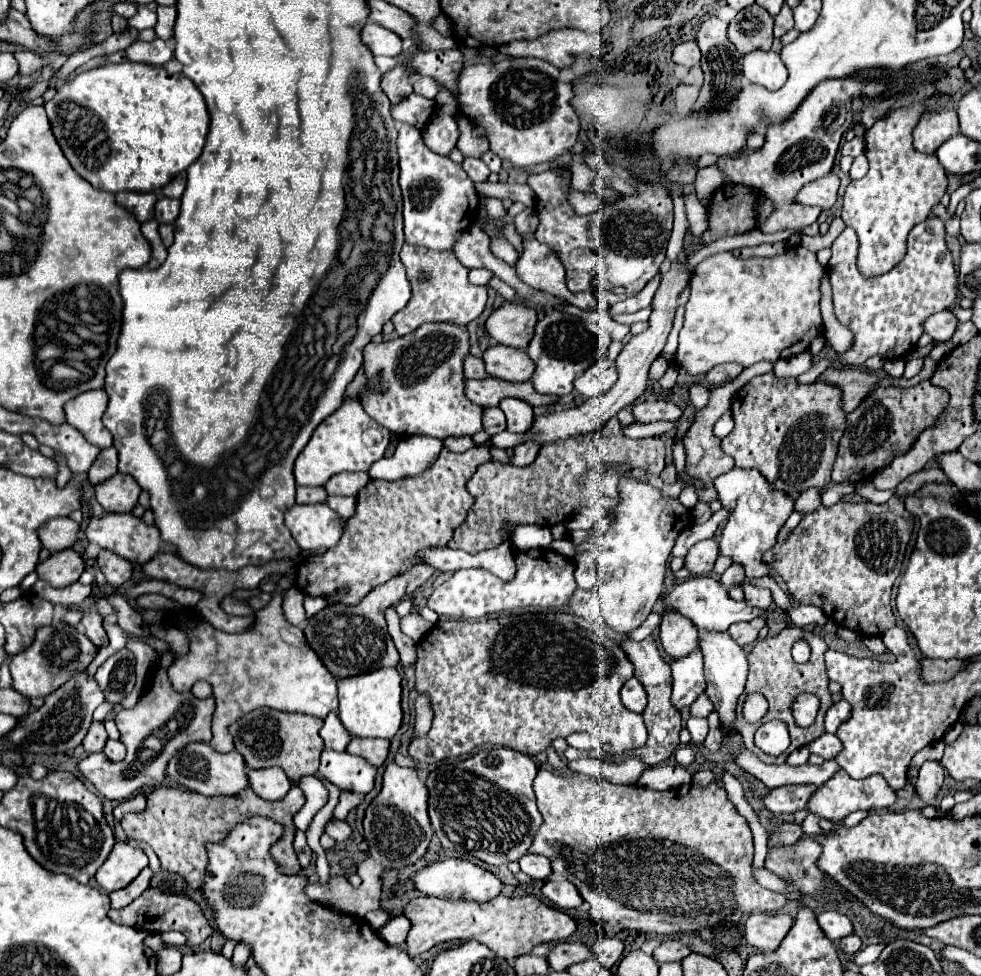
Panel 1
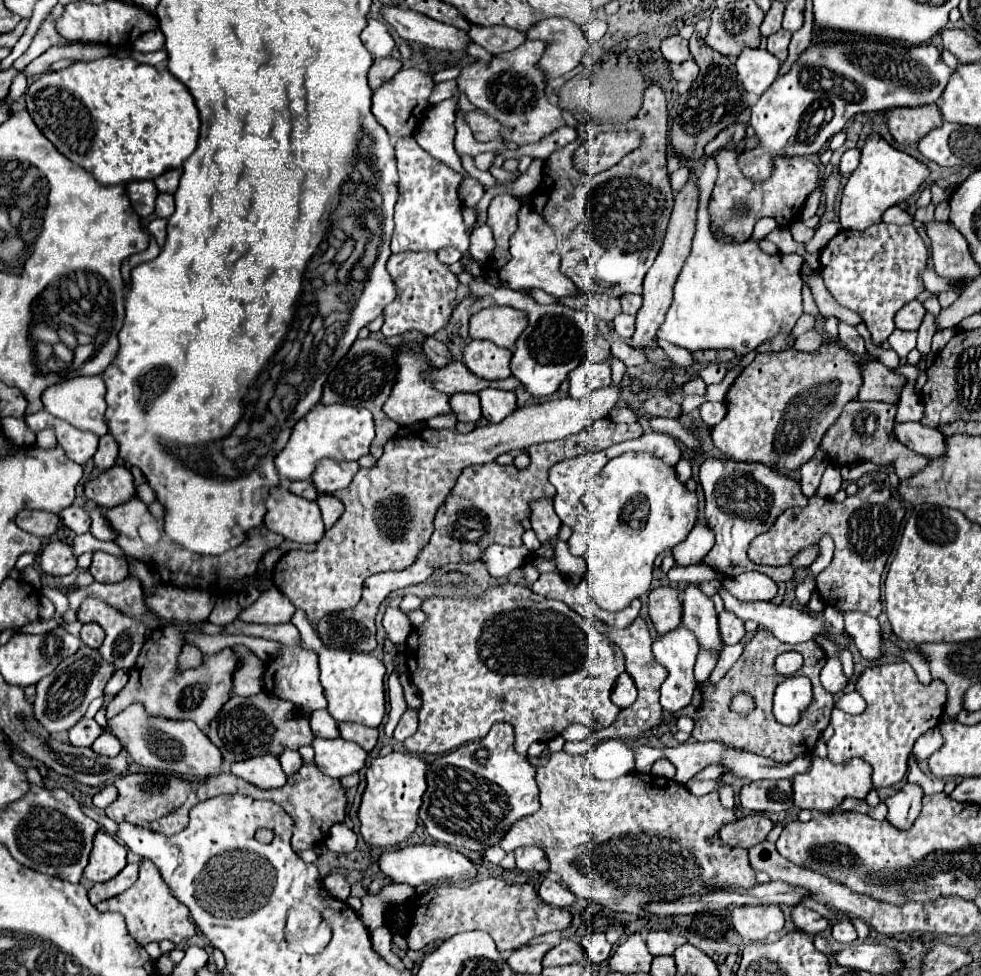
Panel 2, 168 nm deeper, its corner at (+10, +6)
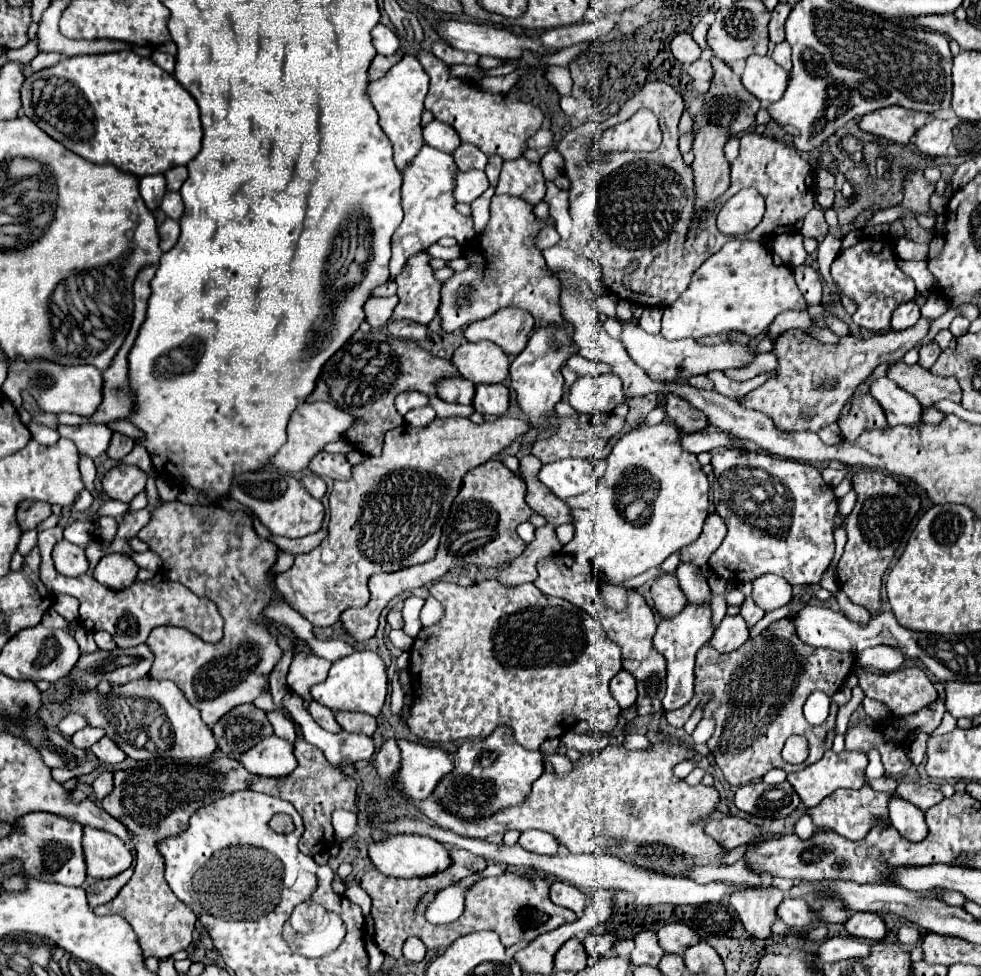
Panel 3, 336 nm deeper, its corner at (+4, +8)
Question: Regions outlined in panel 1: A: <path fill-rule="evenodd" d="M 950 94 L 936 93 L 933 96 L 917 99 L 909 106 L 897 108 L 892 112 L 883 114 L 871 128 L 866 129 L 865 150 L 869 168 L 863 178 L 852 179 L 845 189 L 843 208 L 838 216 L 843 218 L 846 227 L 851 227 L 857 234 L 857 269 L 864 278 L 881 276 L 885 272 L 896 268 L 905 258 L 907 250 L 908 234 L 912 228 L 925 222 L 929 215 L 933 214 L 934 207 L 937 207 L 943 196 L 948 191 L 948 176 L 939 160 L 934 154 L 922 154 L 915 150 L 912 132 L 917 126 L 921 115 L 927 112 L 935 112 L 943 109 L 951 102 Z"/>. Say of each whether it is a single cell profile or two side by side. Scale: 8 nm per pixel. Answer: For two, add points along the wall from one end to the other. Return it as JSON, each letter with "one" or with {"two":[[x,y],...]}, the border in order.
{"A":"one"}

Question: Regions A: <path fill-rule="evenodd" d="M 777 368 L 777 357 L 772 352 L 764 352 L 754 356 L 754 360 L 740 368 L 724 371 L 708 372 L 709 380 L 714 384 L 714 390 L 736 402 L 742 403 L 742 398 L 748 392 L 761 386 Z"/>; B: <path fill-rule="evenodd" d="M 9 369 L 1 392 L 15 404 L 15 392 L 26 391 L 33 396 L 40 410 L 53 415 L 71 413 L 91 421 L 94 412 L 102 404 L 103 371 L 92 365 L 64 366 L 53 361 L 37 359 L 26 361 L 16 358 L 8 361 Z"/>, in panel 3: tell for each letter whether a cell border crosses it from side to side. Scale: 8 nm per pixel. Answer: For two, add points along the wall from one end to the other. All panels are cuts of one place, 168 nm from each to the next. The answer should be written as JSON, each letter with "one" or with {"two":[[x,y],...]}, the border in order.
{"A":{"two":[[772,372],[762,372],[745,381],[733,380],[722,373]]},"B":"one"}

